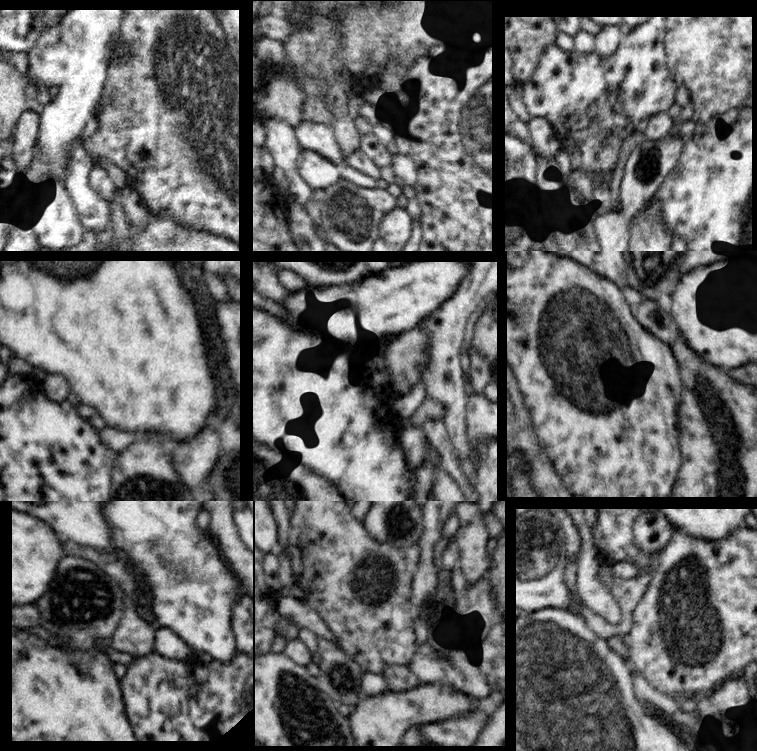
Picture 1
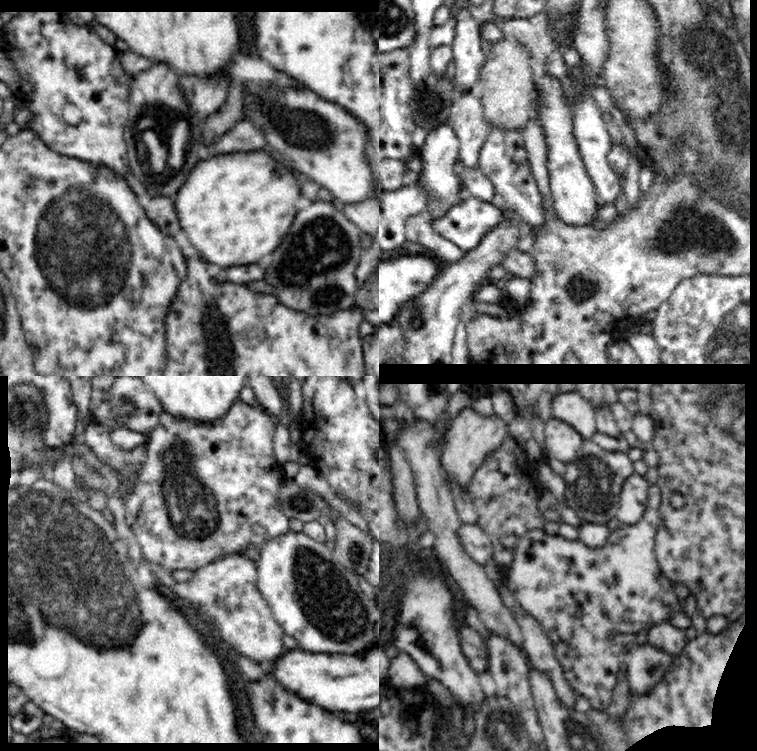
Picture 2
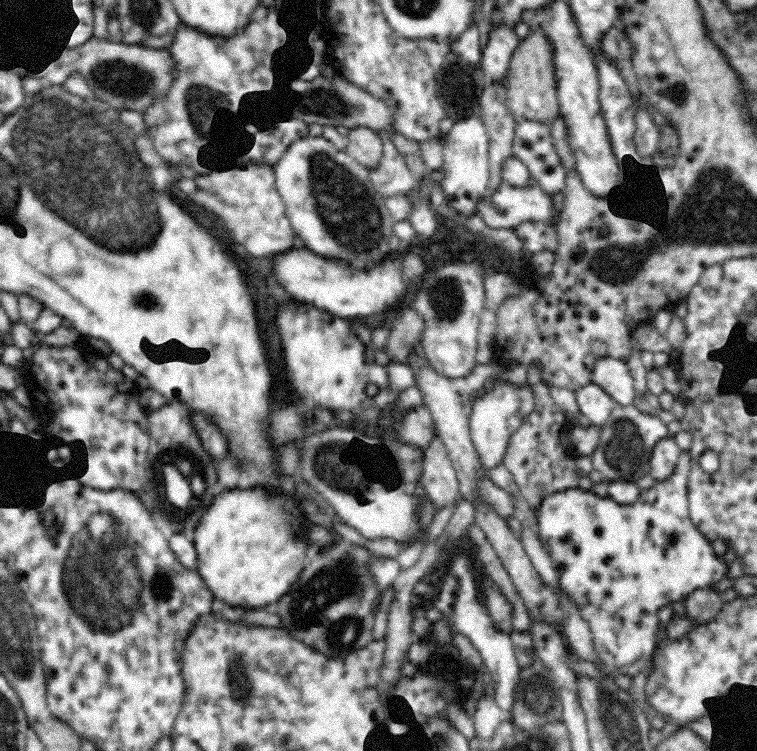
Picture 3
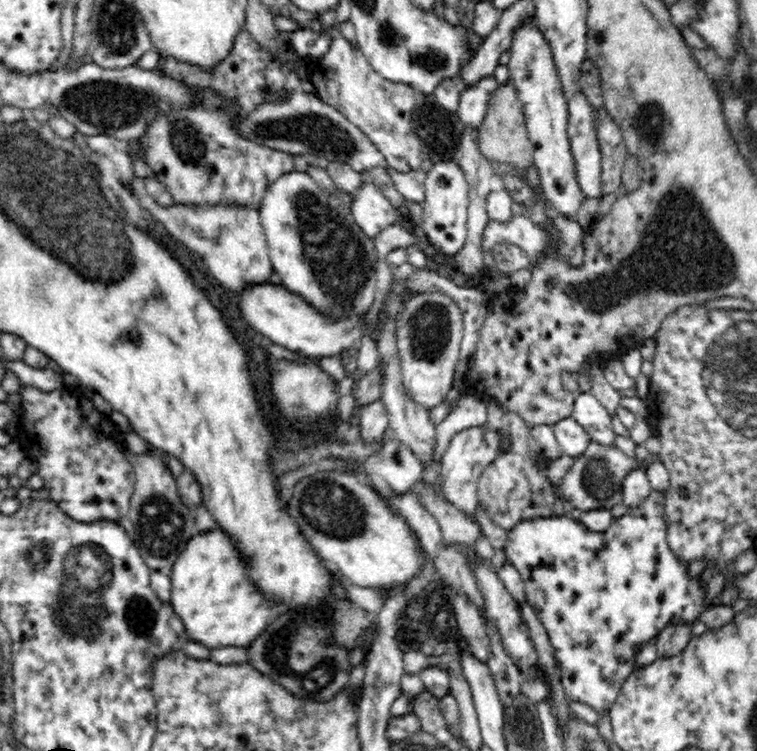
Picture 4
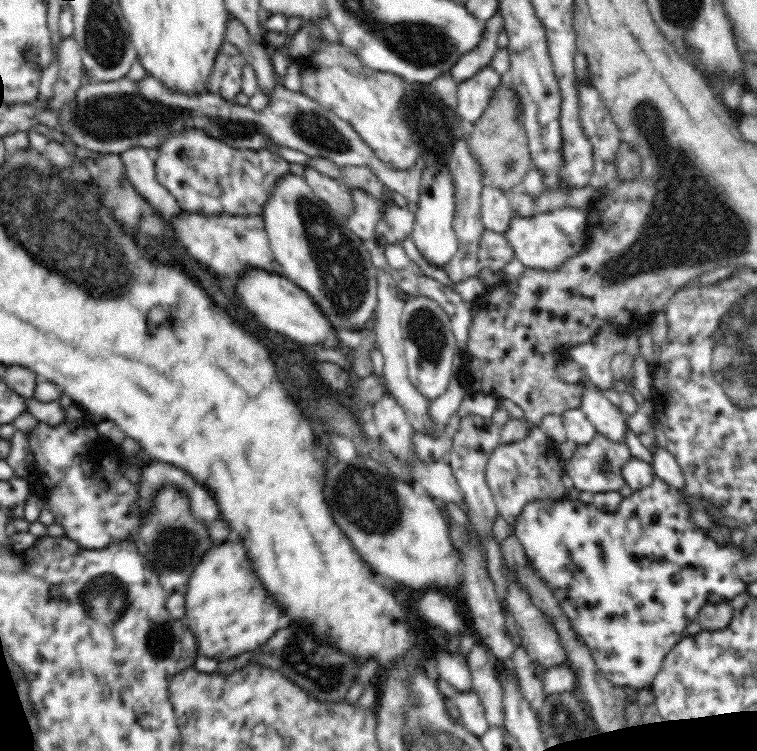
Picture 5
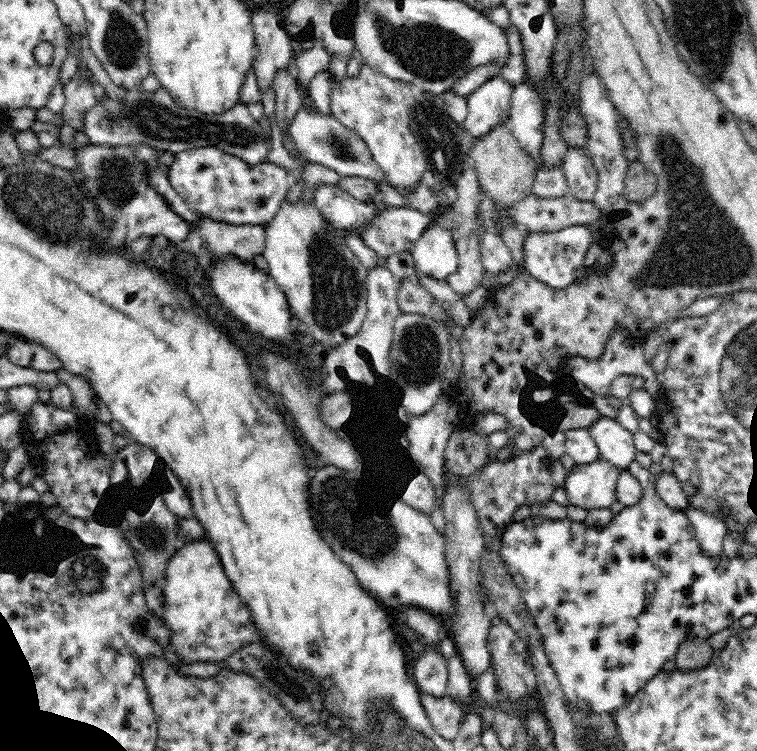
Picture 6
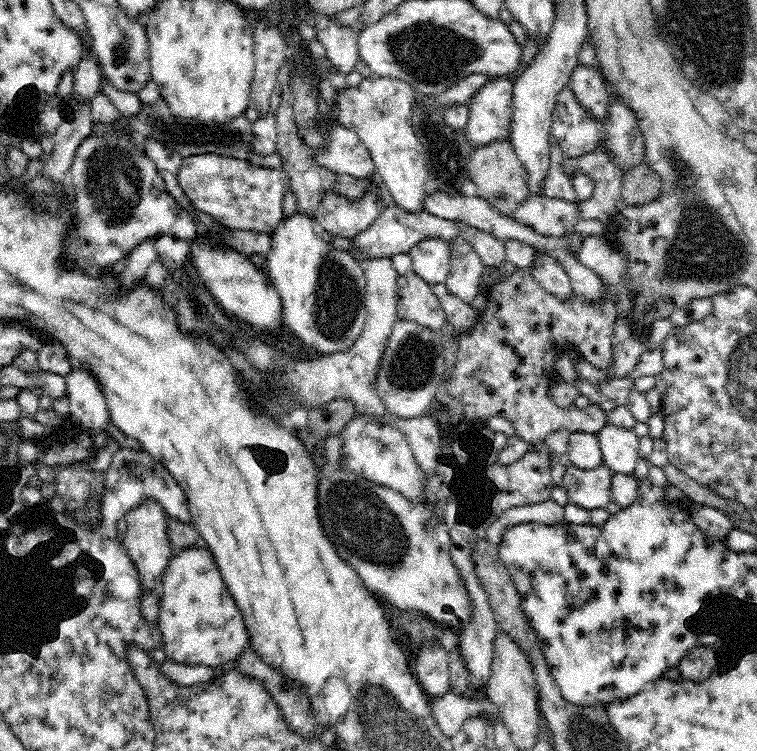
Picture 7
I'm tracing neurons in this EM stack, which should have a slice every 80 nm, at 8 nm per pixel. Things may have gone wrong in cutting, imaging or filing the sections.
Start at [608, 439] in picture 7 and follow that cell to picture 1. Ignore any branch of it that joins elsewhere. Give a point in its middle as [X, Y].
[317, 137]

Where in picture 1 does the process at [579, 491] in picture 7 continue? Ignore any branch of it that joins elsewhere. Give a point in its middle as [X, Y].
[352, 217]

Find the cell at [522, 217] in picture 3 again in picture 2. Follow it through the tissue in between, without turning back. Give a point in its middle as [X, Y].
[466, 225]

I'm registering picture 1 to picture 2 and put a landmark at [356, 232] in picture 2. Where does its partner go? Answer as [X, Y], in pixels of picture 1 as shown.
[113, 585]

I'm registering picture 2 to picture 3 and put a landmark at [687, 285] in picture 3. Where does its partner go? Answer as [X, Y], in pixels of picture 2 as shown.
[659, 305]

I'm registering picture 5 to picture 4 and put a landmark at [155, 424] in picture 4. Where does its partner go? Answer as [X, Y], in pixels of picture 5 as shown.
[170, 437]

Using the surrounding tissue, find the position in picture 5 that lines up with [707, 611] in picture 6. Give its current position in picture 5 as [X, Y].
[726, 582]

